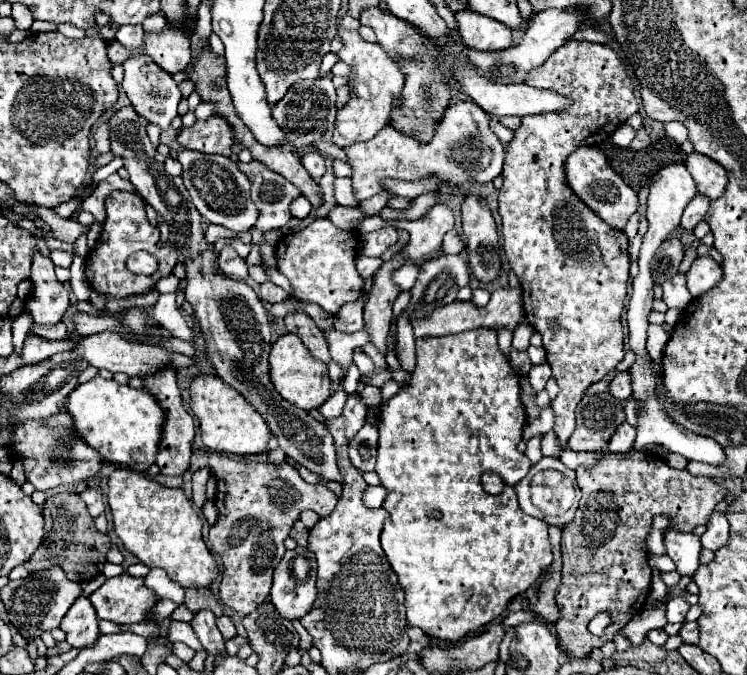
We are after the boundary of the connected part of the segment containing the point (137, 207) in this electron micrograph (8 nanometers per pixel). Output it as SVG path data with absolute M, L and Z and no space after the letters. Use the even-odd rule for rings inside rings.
M120 190L112 192L106 198L106 220L104 220L100 238L96 246L88 250L88 256L86 256L86 280L90 288L112 298L126 298L126 296L138 296L138 294L150 292L160 278L172 274L178 262L174 244L170 242L166 242L164 246L158 246L158 244L160 244L160 232L152 228L146 218L144 200L132 192L120 192ZM136 250L146 250L156 256L158 270L152 276L136 276L130 270L126 270L126 258Z

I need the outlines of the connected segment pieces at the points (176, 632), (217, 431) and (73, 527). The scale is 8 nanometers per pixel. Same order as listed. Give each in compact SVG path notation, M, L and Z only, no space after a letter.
M172 622L172 624L170 624L170 634L168 634L168 638L170 638L170 642L184 642L186 646L190 646L190 648L196 650L196 652L198 652L198 650L204 650L202 644L200 644L200 640L196 638L192 626L186 624L186 622Z
M206 374L196 376L190 386L190 406L194 416L200 420L200 432L202 442L206 448L214 452L226 452L236 456L250 456L250 454L262 454L268 452L268 440L272 438L270 428L266 428L266 422L246 400L240 396L240 392L234 392L228 384L224 384L218 376Z
M74 492L54 494L50 496L42 506L44 516L44 540L42 546L32 554L28 560L32 570L46 570L52 566L60 566L70 580L86 582L94 576L98 576L106 564L106 552L110 550L110 538L108 534L102 534L94 528L94 520L88 514L86 504L80 500Z

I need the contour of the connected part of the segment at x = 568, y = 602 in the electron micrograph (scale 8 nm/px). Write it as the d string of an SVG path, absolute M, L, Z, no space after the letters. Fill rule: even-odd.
M632 450L630 454L612 454L606 452L594 466L578 466L576 480L582 490L582 500L576 510L576 516L570 524L562 528L562 582L558 586L556 604L560 608L560 618L554 624L556 634L560 636L560 646L568 658L584 658L594 648L600 648L604 642L610 642L624 624L644 608L648 598L648 588L652 580L652 570L648 568L648 548L646 536L652 526L652 518L658 514L672 516L672 526L680 532L692 532L698 524L708 524L710 512L716 504L726 498L728 490L710 478L692 476L688 470L670 468L658 454ZM600 614L610 614L610 626L606 626L604 636L592 636L588 632L588 622Z

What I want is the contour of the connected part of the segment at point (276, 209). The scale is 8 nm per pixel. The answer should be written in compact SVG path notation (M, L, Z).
M252 160L250 164L238 164L238 168L252 182L252 202L260 210L256 228L262 232L282 228L292 218L288 206L300 196L300 190L262 162Z

